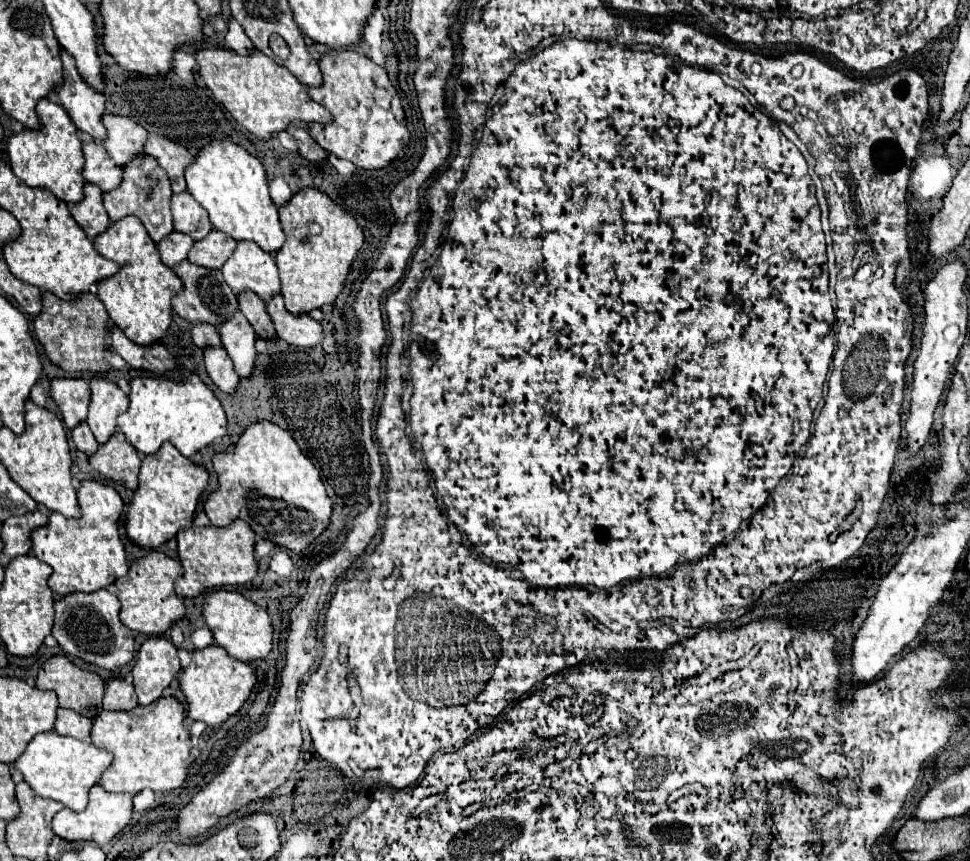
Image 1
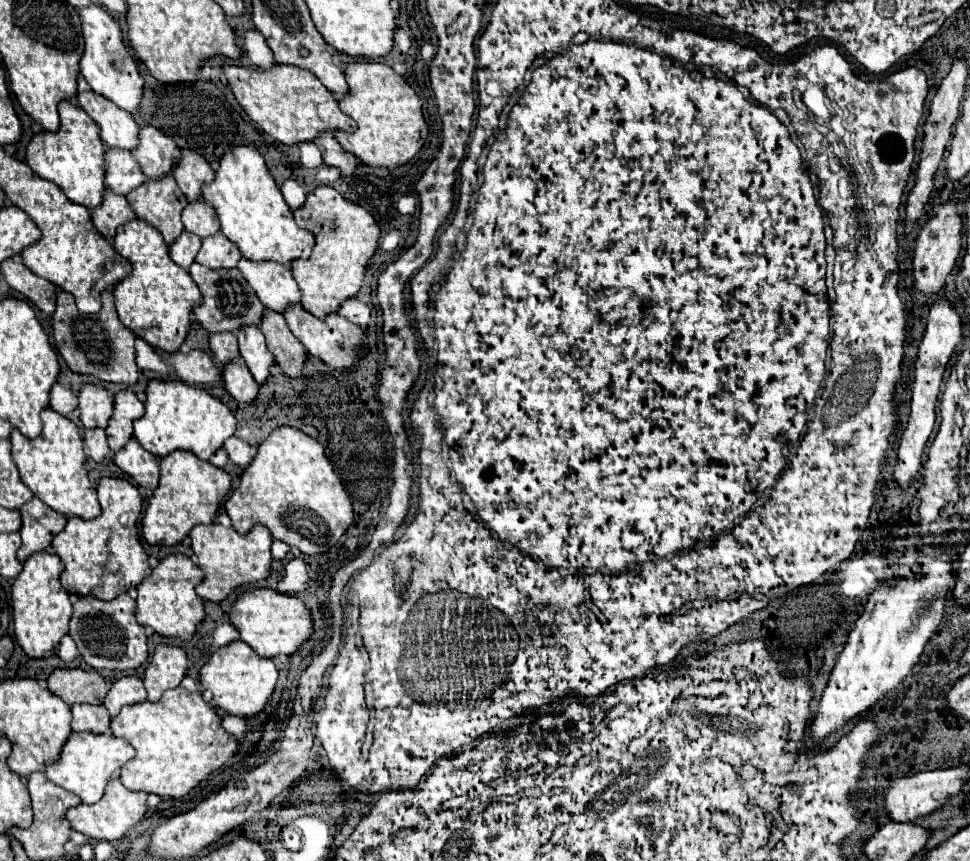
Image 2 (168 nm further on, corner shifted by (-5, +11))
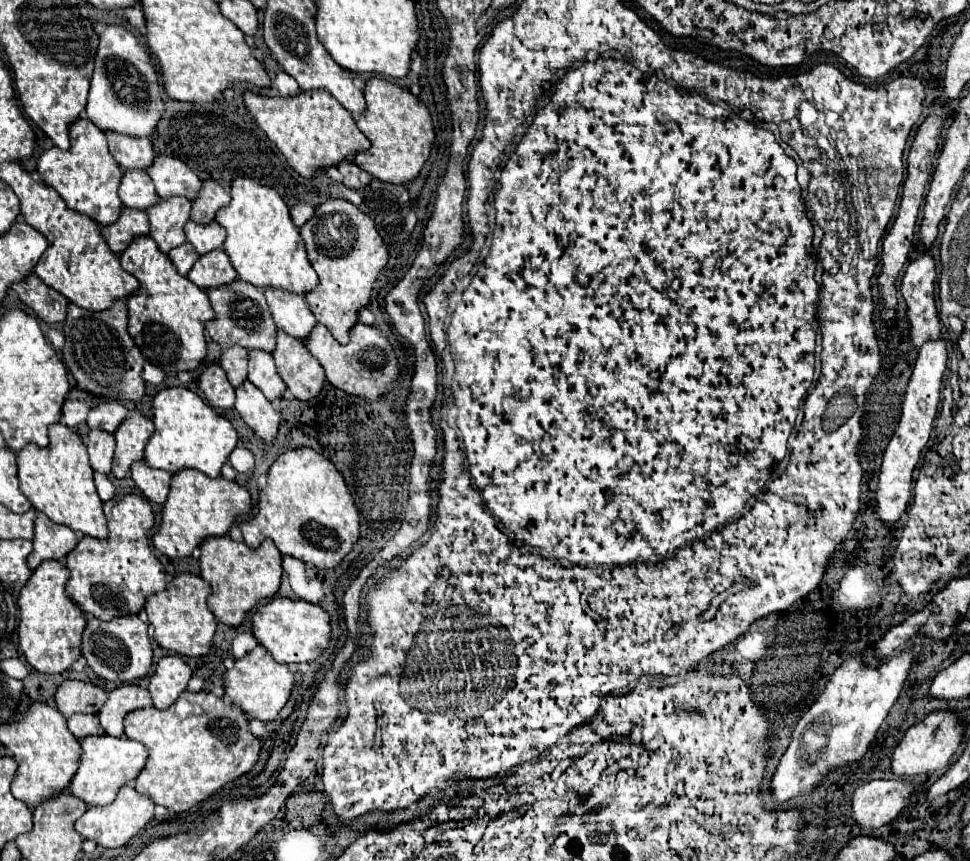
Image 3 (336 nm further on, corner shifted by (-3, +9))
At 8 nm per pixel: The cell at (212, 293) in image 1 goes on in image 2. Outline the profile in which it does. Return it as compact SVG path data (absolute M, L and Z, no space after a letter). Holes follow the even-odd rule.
M194 263L188 271L204 297L204 303L194 309L194 317L206 331L222 333L222 331L236 331L240 329L240 325L260 325L264 305L260 305L260 299L244 279L240 269L206 269Z

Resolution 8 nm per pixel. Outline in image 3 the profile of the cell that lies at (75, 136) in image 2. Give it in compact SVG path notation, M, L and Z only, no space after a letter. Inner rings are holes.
M78 119L70 123L70 149L62 151L52 147L38 157L38 173L44 183L54 187L66 205L74 211L90 215L100 225L110 225L120 215L118 183L122 179L122 169L108 151L104 133L94 127L88 119Z

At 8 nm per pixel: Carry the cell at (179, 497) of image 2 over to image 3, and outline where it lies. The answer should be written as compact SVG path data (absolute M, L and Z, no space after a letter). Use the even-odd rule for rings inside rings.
M186 469L172 475L170 493L162 509L162 521L158 531L152 535L154 547L168 557L188 557L210 535L226 535L230 525L244 517L252 507L250 493L234 481L224 477L210 479L200 471Z

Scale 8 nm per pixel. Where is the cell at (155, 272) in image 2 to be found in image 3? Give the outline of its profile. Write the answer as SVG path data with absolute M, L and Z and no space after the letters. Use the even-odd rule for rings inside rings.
M138 235L128 243L120 253L120 265L140 281L140 287L126 297L126 307L128 333L140 347L142 355L164 373L196 369L206 357L204 323L214 317L206 293L188 277L182 277L168 255L162 253L148 235Z

